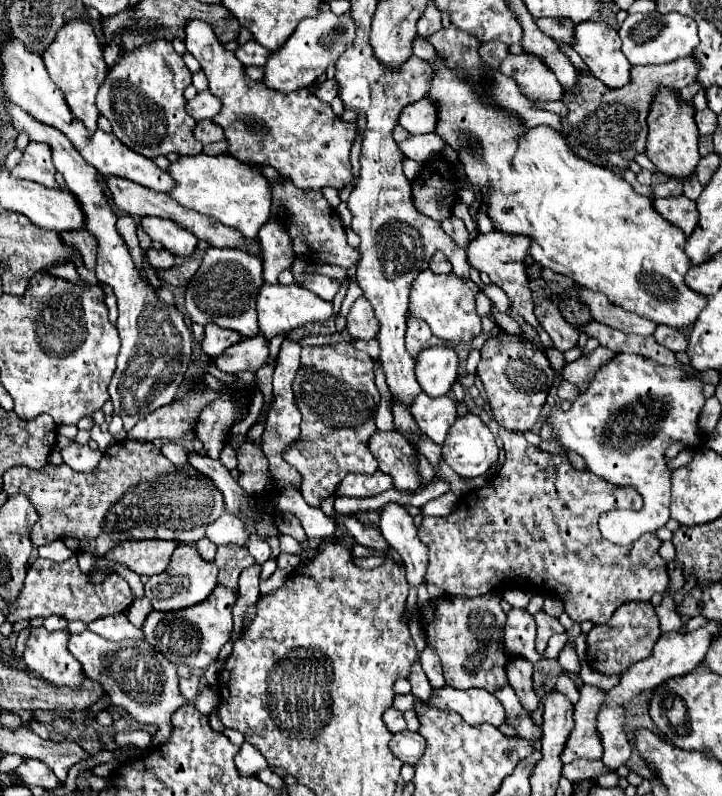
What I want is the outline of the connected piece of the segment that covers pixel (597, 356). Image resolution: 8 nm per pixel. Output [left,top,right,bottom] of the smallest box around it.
[562,347,616,391]

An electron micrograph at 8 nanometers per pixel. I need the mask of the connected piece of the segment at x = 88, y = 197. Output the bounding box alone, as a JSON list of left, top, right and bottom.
[4,97,192,433]

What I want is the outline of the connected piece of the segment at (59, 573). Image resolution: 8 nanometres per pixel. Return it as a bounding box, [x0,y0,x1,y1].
[6,555,136,623]

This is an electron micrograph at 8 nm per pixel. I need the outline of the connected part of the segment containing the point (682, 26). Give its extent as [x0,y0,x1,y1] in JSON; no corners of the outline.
[618,11,698,65]

